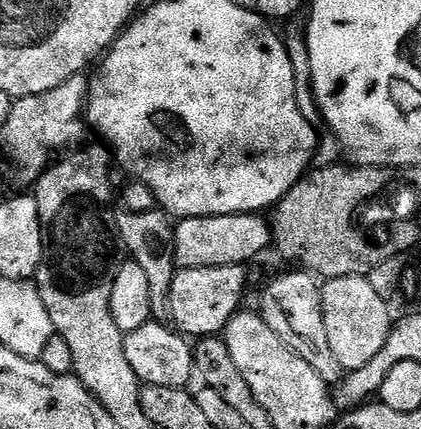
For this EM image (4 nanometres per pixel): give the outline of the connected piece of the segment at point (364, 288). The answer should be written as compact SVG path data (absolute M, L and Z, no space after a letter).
M344 276L331 278L322 286L324 332L328 332L328 345L346 372L364 368L384 348L392 329L390 306L370 280L366 276Z

